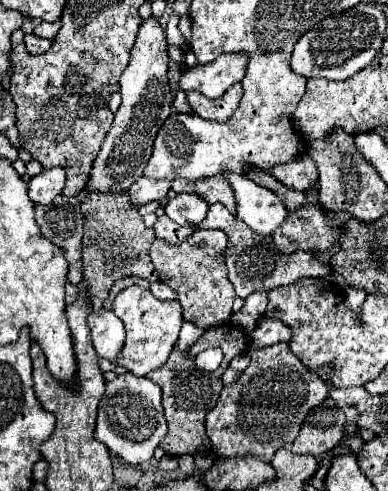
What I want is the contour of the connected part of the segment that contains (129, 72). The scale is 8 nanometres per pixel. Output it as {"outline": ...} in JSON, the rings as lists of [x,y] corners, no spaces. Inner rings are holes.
{"outline":[[[148,18],[140,30],[136,44],[130,52],[130,64],[120,76],[122,104],[114,114],[112,128],[102,144],[90,174],[90,192],[122,192],[128,190],[144,172],[152,154],[156,132],[172,114],[172,94],[168,86],[168,50],[166,36],[154,18]]]}

